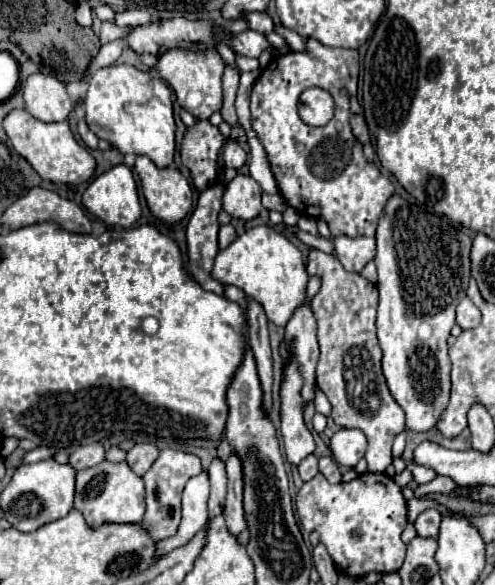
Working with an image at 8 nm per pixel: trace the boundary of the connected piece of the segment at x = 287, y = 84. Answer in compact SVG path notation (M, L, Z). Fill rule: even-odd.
M308 38L304 52L288 52L272 58L272 62L256 80L250 96L252 128L256 130L260 142L264 144L280 194L284 196L286 204L292 206L300 216L314 216L314 218L326 220L334 238L338 234L348 238L374 236L382 210L390 200L390 196L394 194L394 184L390 182L390 178L386 178L374 164L366 162L362 154L362 144L354 138L350 130L350 98L356 96L358 70L360 70L358 50L330 48L320 44L314 38ZM312 86L318 86L330 92L336 104L332 120L326 126L318 126L318 128L308 126L298 114L298 98L306 88L312 88Z

